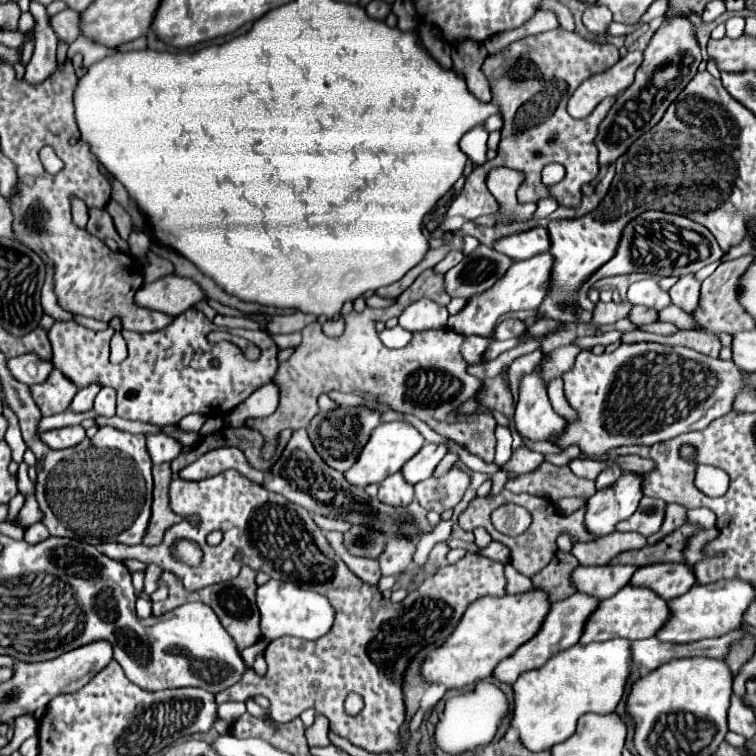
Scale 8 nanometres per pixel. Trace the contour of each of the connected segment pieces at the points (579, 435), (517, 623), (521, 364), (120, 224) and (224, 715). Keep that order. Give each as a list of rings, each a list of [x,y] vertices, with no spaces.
[[[638,342],[638,344],[620,344],[610,354],[592,354],[590,350],[582,350],[574,366],[562,374],[564,380],[564,396],[568,404],[576,410],[578,418],[574,422],[566,422],[566,428],[552,442],[558,448],[578,446],[588,458],[602,456],[614,448],[626,444],[644,444],[652,446],[656,442],[664,442],[676,438],[682,432],[702,430],[712,420],[722,418],[730,412],[730,402],[734,400],[734,392],[742,388],[742,372],[732,360],[720,360],[702,356],[684,346],[662,346],[654,342]]]
[[[540,588],[514,596],[506,594],[502,598],[478,598],[474,604],[470,604],[466,614],[458,622],[454,634],[442,646],[438,646],[422,664],[424,680],[442,682],[448,686],[448,690],[462,690],[492,676],[498,662],[512,656],[522,644],[538,634],[546,614],[550,612],[550,606],[550,594],[542,592]]]
[[[536,350],[528,356],[520,356],[510,364],[510,380],[514,380],[514,390],[512,390],[513,404],[516,406],[518,402],[518,376],[522,376],[522,372],[528,372],[530,368],[534,368],[538,364],[538,360],[542,358],[542,350]]]
[[[110,200],[108,206],[106,206],[106,210],[108,210],[110,216],[114,218],[114,224],[116,224],[118,236],[120,236],[122,240],[128,240],[130,230],[132,230],[132,218],[130,218],[130,214],[128,214],[128,212],[126,212],[116,200]]]
[[[225,702],[218,706],[218,717],[226,720],[228,723],[233,723],[242,714],[246,712],[244,702]]]

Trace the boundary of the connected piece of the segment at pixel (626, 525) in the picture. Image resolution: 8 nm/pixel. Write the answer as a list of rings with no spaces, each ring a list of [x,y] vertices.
[[[642,498],[638,512],[634,516],[630,516],[628,520],[618,522],[616,530],[640,532],[642,536],[650,536],[660,528],[660,524],[664,520],[664,508],[666,508],[666,502],[662,502],[658,498]]]

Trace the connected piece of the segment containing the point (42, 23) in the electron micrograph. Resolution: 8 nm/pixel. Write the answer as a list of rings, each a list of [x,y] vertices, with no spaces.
[[[30,2],[30,14],[36,20],[36,26],[34,26],[34,34],[36,34],[34,44],[36,44],[36,48],[34,48],[32,60],[26,64],[24,78],[32,84],[38,84],[56,70],[58,36],[52,30],[50,16],[48,16],[44,6],[40,6],[38,2]]]

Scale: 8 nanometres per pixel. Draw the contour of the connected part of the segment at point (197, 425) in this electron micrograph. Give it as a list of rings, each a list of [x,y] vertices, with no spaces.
[[[194,414],[194,416],[184,416],[184,418],[178,422],[178,426],[180,426],[182,430],[188,430],[188,432],[198,432],[204,422],[206,422],[206,416]]]

